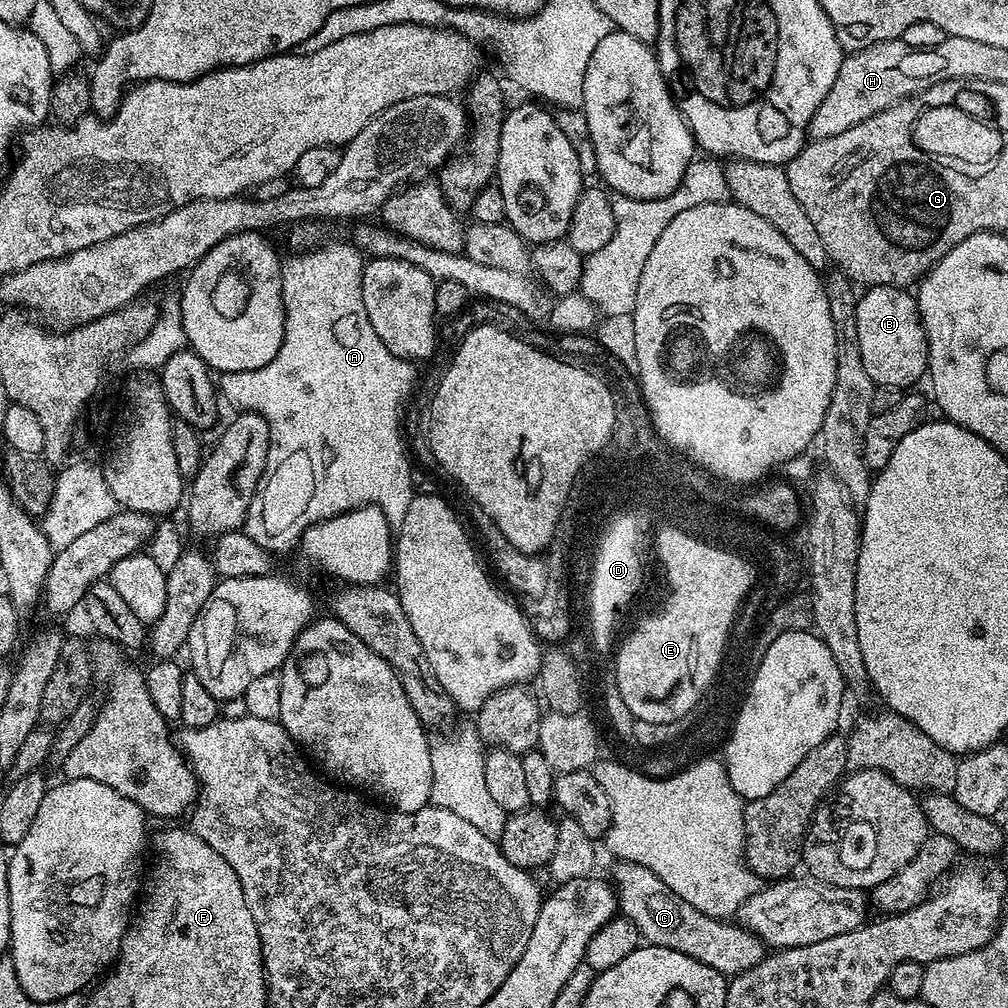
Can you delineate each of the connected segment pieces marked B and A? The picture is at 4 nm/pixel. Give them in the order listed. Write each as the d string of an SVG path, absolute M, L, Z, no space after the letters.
M877 284L865 292L868 293L861 295L857 302L857 322L859 349L862 350L866 373L881 388L911 389L908 387L918 383L920 379L923 381L928 371L928 339L916 297L907 287L895 288L889 284Z
M351 243L345 244L328 244L325 248L313 247L311 250L301 251L299 254L292 254L292 257L285 259L280 265L280 277L282 278L282 302L284 303L284 337L282 338L282 346L278 350L278 354L274 354L274 358L270 362L266 362L266 366L262 366L258 370L246 370L245 372L226 372L219 377L218 392L221 397L224 396L228 400L248 400L247 407L251 411L256 412L260 416L264 416L266 422L269 424L269 456L265 464L264 473L261 480L257 484L256 493L253 496L253 501L250 502L248 516L243 525L243 531L248 533L250 538L254 538L254 542L258 542L258 546L262 546L267 552L279 554L284 552L287 548L296 548L300 543L300 537L303 536L304 531L312 524L319 524L322 520L329 520L334 518L340 512L348 512L351 508L361 508L367 504L374 504L386 514L389 524L399 526L402 518L406 518L406 510L410 507L414 495L413 475L414 468L408 461L408 452L404 449L404 440L400 437L400 403L404 400L404 395L412 388L412 383L416 380L417 365L411 360L403 360L394 354L390 354L390 350L386 350L386 346L382 346L382 338L378 338L378 334L374 334L374 326L370 326L370 318L366 318L366 306L362 306L362 274L364 273L364 265L366 263L365 257L361 255Z

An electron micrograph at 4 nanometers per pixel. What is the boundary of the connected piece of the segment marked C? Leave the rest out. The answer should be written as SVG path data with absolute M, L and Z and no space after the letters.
M632 860L613 863L610 883L616 890L616 903L619 915L625 916L640 931L641 941L654 948L678 950L678 954L686 954L714 970L718 970L725 978L731 978L758 966L766 955L766 946L761 940L745 931L737 923L724 918L707 916L702 910L690 906L654 870Z

